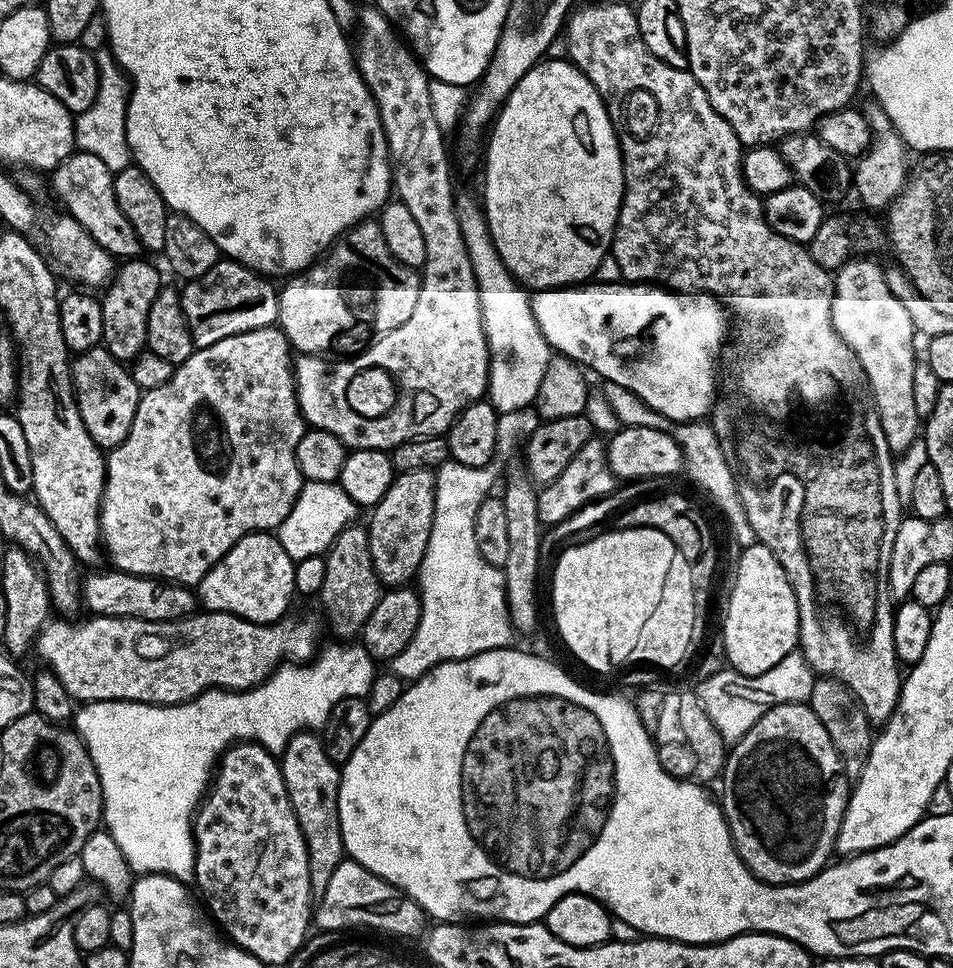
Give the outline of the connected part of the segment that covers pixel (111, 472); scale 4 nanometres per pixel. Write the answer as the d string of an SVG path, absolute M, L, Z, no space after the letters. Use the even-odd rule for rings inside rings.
M278 326L259 328L230 338L214 342L214 346L196 348L186 362L175 365L170 382L143 393L130 426L130 434L107 453L104 465L104 497L100 500L100 534L102 548L112 559L111 567L117 572L129 572L135 576L151 576L164 582L185 586L199 585L200 579L220 561L243 536L252 532L267 532L279 529L290 514L296 496L300 492L302 477L298 470L296 451L306 431L306 421L300 412L296 397L296 374L294 371L294 349L286 334Z

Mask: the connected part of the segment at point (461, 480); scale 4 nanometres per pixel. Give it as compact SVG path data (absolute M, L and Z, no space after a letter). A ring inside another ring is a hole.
M449 458L435 469L434 522L418 573L422 616L410 646L390 662L391 672L405 682L419 680L441 660L465 660L513 643L504 573L482 558L474 538L474 518L478 506L495 489L496 467L491 463L484 468L471 468Z

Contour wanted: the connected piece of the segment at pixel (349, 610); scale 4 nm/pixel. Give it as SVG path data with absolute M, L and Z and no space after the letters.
M353 522L334 538L334 542L328 547L324 556L326 562L326 578L322 582L322 590L318 593L318 601L324 607L328 615L328 624L332 632L337 636L337 641L352 642L364 629L366 618L378 606L378 598L382 591L382 585L378 574L374 570L374 562L370 558L370 538L367 527Z

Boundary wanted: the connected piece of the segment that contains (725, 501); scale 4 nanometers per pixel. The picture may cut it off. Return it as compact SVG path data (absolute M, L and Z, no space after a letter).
M680 422L675 425L674 435L680 443L684 452L684 468L692 480L700 479L700 484L716 499L716 504L728 515L728 524L732 527L732 536L740 543L740 546L747 546L756 540L754 530L746 518L746 510L740 501L740 493L736 490L736 480L732 466L724 456L716 432L708 422Z

